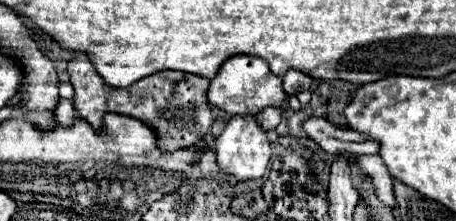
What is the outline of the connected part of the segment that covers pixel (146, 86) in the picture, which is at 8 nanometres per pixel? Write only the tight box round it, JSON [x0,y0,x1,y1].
[69,52,213,150]

